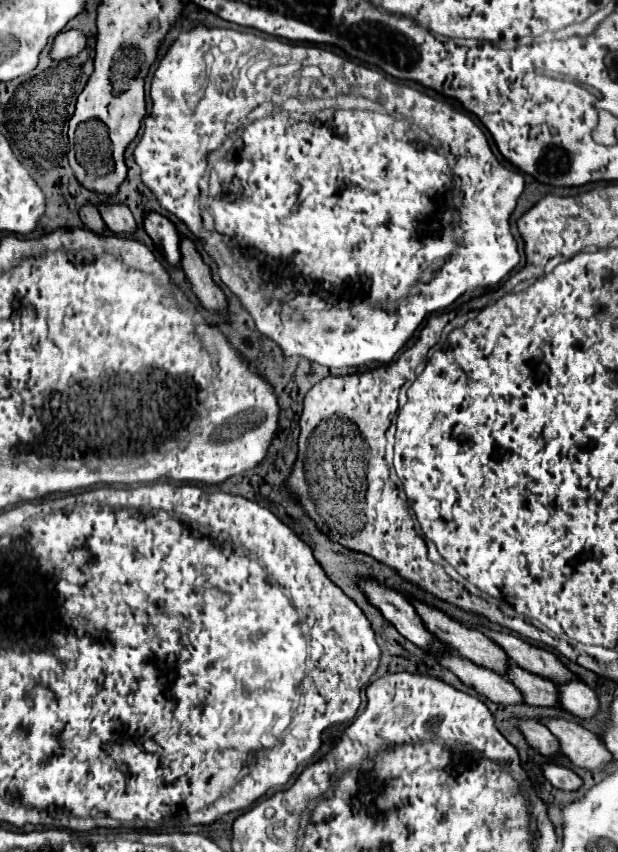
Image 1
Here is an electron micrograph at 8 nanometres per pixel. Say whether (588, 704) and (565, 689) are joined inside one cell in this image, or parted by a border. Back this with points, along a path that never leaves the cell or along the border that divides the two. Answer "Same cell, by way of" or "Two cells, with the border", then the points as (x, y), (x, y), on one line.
Same cell, by way of (577, 695)

